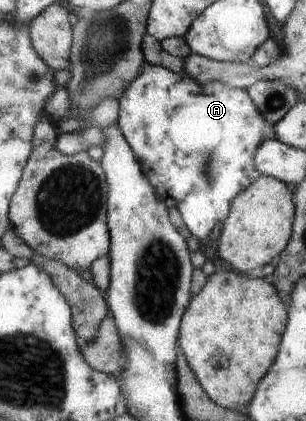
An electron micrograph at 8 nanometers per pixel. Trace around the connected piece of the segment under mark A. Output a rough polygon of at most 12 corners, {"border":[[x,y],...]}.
{"border":[[151,64],[118,125],[197,240],[262,175],[248,89]]}

